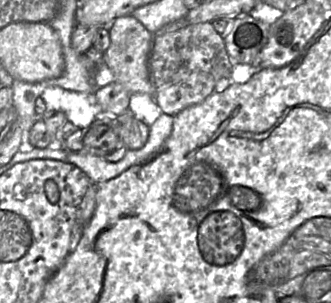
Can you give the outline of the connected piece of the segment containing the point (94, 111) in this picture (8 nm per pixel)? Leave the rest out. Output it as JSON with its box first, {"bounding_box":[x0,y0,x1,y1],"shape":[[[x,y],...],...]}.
{"bounding_box":[40,87,103,139],"shape":[[[47,87],[40,96],[46,105],[46,111],[61,111],[68,121],[77,126],[78,130],[71,139],[82,139],[82,131],[96,119],[103,116],[95,93],[72,92],[61,87]]]}

